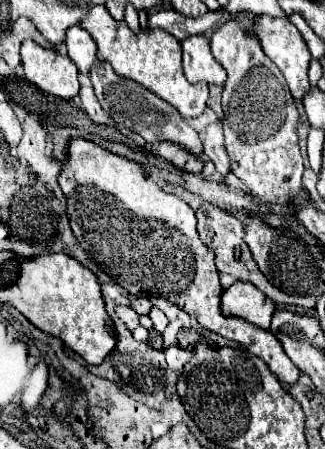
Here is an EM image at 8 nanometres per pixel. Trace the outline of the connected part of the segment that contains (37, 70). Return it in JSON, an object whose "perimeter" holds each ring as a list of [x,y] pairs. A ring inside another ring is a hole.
{"perimeter":[[[32,39],[22,43],[22,67],[26,79],[50,95],[72,99],[80,89],[76,65],[56,49],[44,49]]]}

